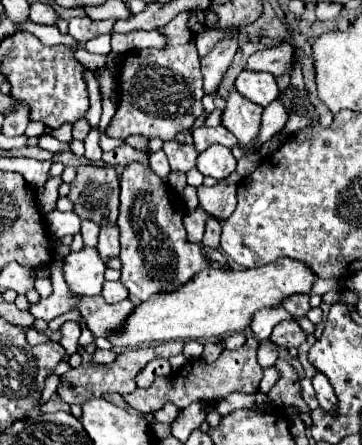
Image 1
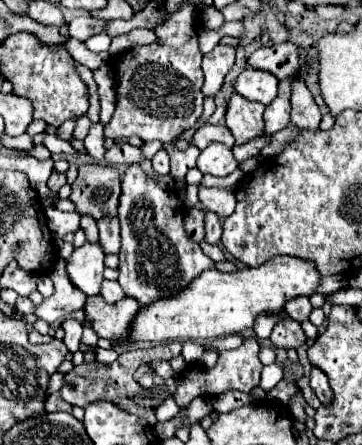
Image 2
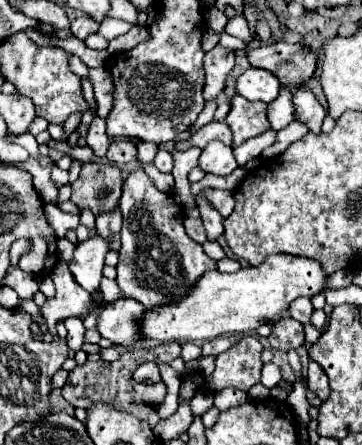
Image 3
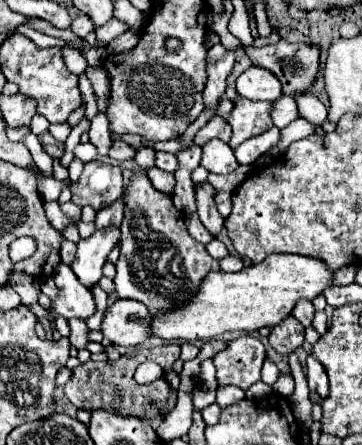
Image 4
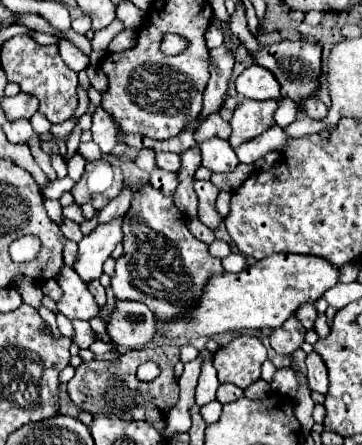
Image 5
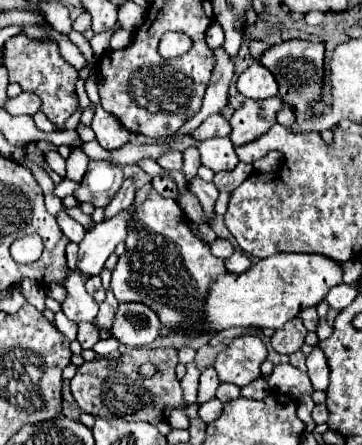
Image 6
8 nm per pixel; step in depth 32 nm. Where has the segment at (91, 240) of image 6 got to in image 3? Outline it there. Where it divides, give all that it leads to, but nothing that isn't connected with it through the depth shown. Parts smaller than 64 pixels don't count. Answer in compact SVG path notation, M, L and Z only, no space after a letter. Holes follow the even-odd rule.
M94 236L94 238L88 238L86 242L78 244L74 250L74 258L68 262L68 268L74 276L74 280L90 294L98 292L106 252L108 252L108 244L104 244L104 240L100 240L100 236Z

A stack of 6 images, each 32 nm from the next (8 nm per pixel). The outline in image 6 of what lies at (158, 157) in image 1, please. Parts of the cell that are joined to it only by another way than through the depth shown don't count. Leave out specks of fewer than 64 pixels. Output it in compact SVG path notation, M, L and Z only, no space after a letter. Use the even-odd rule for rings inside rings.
M166 152L158 158L158 164L164 170L180 170L182 168L182 154L180 152Z

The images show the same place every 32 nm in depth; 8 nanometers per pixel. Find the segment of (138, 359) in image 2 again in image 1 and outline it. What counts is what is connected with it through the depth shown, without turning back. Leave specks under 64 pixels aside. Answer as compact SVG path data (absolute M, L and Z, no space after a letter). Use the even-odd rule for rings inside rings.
M176 340L176 342L164 342L164 344L158 344L158 346L140 348L140 350L124 350L112 364L94 364L94 362L82 364L78 368L68 370L64 376L60 376L60 384L56 388L56 394L68 404L82 404L84 400L98 398L98 396L104 396L104 394L124 396L124 394L136 390L134 378L152 358L172 358L172 356L180 354L182 348L184 348L184 342Z

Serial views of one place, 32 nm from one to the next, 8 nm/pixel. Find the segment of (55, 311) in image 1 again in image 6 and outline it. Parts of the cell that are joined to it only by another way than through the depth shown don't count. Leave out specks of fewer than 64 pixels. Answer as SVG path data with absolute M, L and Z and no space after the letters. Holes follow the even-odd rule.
M68 270L62 286L66 288L66 300L60 304L62 312L74 322L92 322L98 314L98 302L86 292L84 278L76 270Z

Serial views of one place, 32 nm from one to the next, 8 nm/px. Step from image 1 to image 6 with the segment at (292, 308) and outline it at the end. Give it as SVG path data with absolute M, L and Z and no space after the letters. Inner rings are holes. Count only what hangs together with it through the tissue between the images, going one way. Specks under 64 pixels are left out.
M310 306L310 308L304 308L300 314L300 320L304 322L304 326L310 330L310 332L316 332L316 324L318 324L318 314L316 314L316 308Z

